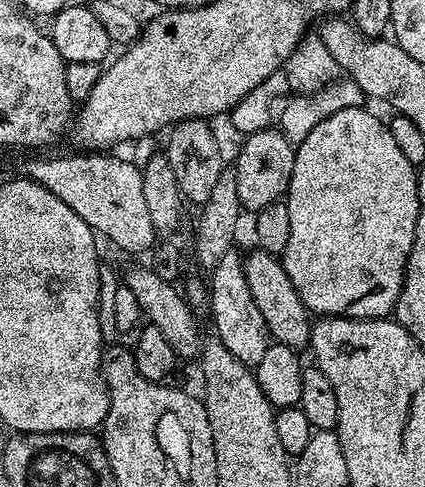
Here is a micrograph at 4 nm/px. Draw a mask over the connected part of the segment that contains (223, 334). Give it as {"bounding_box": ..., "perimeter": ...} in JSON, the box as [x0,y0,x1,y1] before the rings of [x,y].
{"bounding_box":[208,250,272,369],"perimeter":[[[237,250],[224,253],[224,257],[220,257],[220,261],[214,266],[214,270],[209,272],[208,308],[210,307],[210,315],[214,318],[213,334],[222,342],[224,349],[228,349],[228,353],[232,353],[232,357],[236,357],[236,361],[254,369],[264,358],[264,353],[269,352],[272,340],[268,333],[268,325],[264,325],[264,317],[260,314],[260,308],[257,307],[256,301],[252,301],[252,289],[248,289],[246,265],[243,256],[241,254],[238,256],[238,254]]]}

